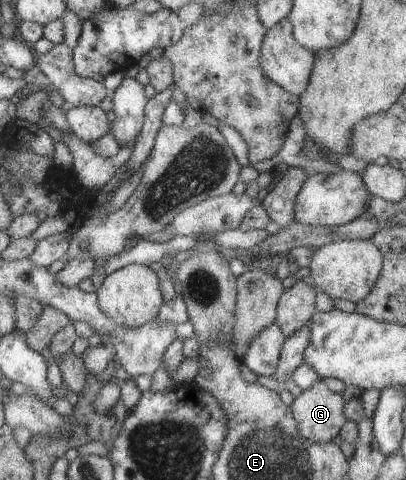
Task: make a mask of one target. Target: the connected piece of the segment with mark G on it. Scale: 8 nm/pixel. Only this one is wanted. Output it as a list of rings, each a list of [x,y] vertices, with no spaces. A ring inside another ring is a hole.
[[[320,378],[295,396],[291,405],[300,436],[313,443],[330,441],[347,421],[342,395],[328,390]]]

